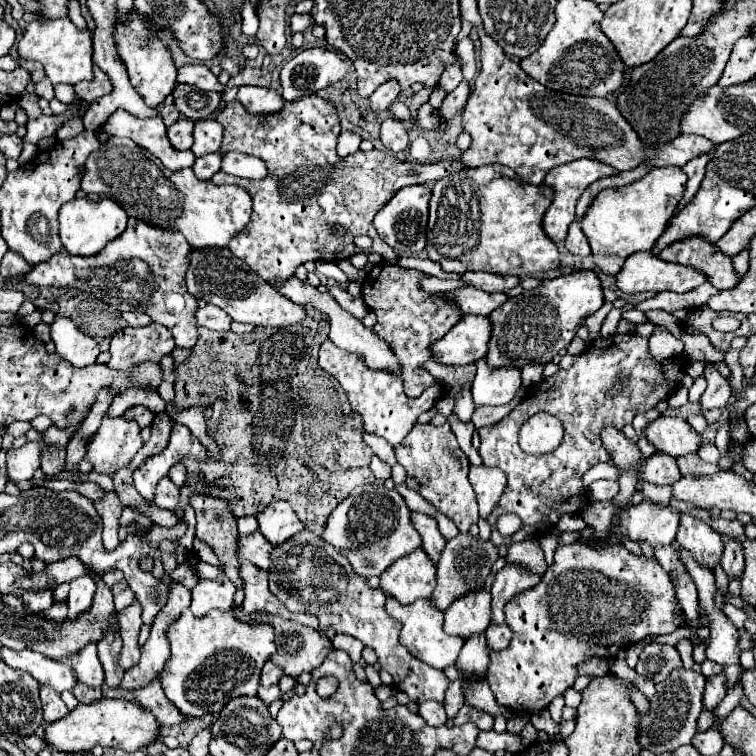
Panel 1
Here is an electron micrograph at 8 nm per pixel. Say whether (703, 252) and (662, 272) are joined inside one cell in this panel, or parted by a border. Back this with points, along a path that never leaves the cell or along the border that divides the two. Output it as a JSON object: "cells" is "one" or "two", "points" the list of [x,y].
{"cells":"two","points":[[658,255],[658,259],[661,259],[663,262],[677,263],[679,266],[693,267],[696,271],[702,272],[703,276],[707,279],[707,281]]}

